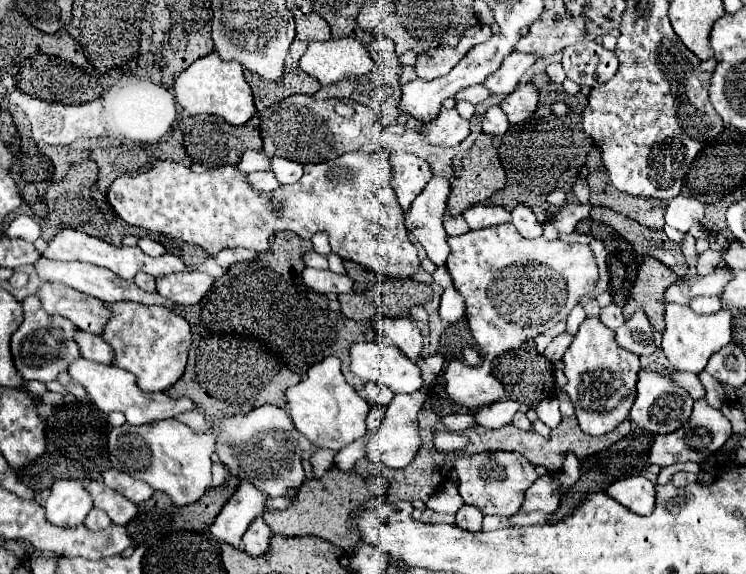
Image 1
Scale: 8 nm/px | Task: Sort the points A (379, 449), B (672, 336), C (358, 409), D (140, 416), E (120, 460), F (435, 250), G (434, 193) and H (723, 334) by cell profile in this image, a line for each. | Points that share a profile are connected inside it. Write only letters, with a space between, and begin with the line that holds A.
A
B H
C
D
E
F G

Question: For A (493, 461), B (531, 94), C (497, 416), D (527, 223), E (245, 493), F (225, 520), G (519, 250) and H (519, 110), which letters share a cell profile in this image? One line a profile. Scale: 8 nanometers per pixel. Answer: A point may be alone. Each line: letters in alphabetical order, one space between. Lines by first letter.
A
B H
C
D
E F
G

